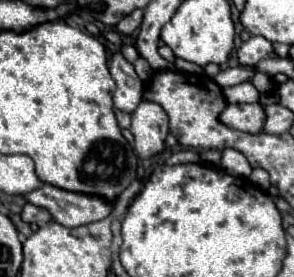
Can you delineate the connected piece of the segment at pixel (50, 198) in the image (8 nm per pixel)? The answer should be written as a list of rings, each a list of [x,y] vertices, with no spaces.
[[[42,184],[40,188],[24,194],[24,200],[34,206],[46,208],[52,214],[54,222],[68,228],[102,220],[114,208],[114,202],[106,202],[98,196],[66,192],[50,184]]]

